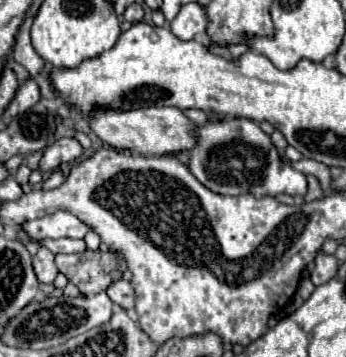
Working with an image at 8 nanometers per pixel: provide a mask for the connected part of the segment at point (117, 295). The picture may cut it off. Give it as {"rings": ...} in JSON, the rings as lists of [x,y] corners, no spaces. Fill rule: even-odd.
{"rings":[[[124,279],[116,281],[114,285],[110,285],[110,289],[106,293],[112,299],[112,303],[120,305],[122,309],[134,309],[134,299],[136,297],[134,297],[134,289],[128,281],[124,281]]]}

